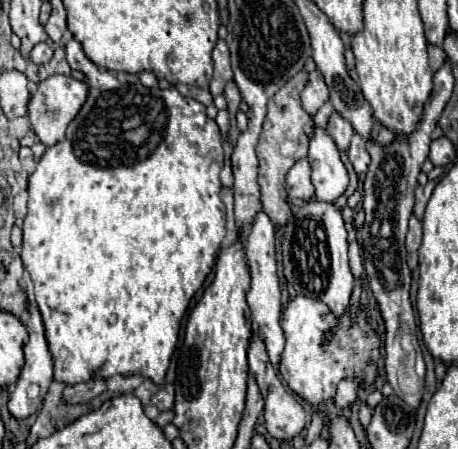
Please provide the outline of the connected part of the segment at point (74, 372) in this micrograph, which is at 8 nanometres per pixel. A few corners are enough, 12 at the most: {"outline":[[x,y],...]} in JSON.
{"outline":[[177,89],[89,95],[29,177],[55,379],[165,379],[225,237]]}

